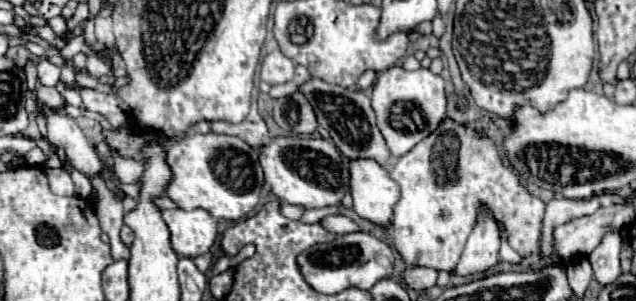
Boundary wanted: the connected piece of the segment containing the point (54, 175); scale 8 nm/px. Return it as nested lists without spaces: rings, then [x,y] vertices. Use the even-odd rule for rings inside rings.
[[[45,169],[47,177],[49,177],[49,185],[51,191],[55,195],[75,195],[75,185],[71,181],[71,175],[63,169]]]

